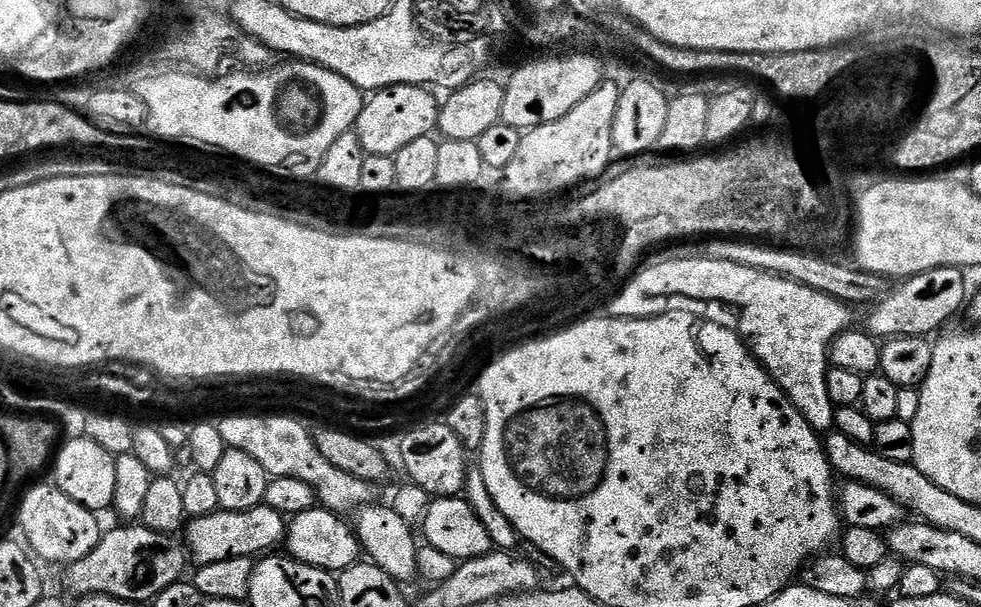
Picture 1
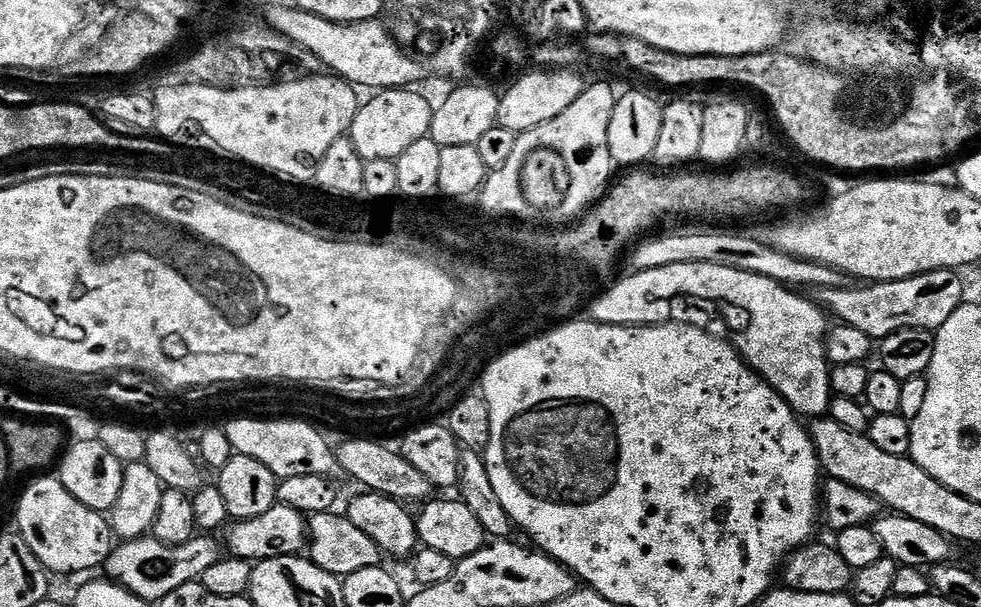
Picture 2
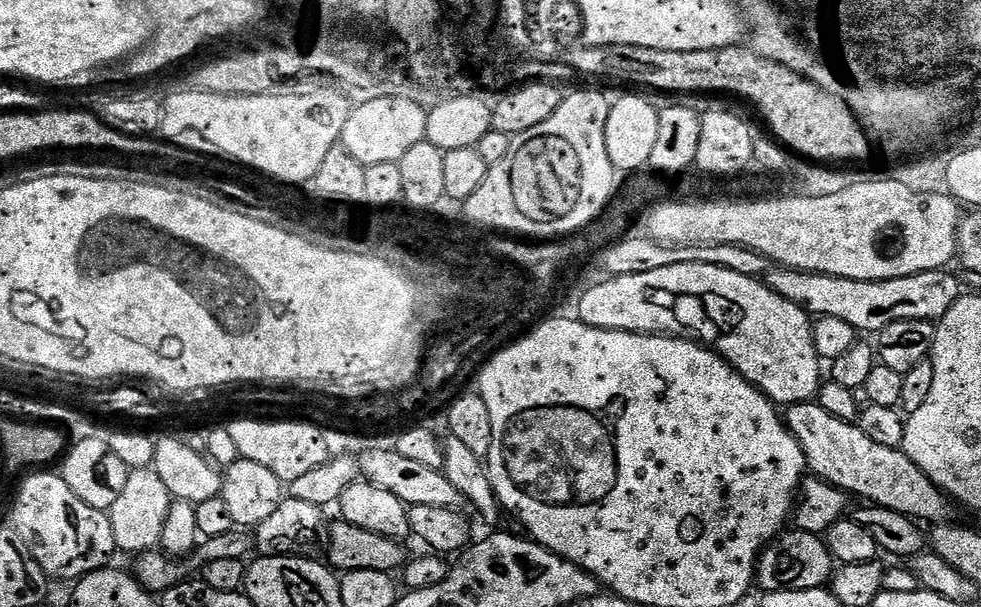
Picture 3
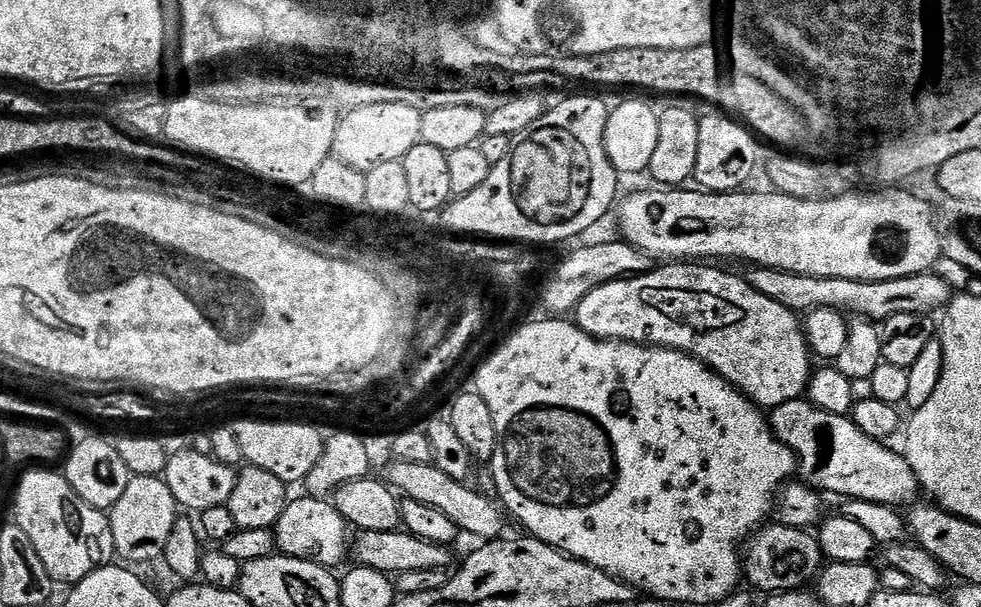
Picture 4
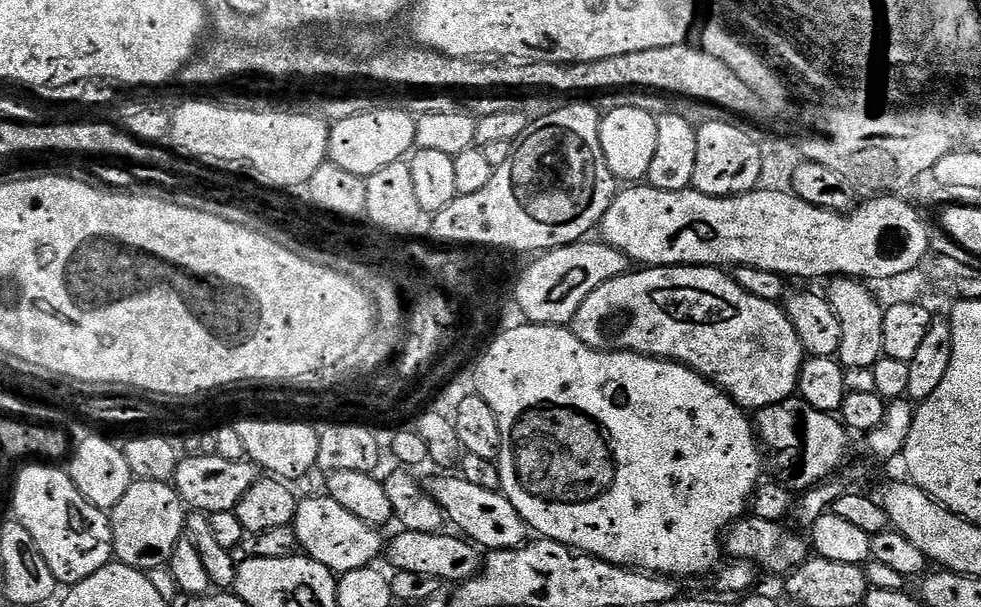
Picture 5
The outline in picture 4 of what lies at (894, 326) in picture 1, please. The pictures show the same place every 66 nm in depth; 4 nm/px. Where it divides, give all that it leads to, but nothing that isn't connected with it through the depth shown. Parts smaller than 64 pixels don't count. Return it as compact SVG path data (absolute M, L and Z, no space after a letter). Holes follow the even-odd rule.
M752 266L747 270L749 272L746 273L746 279L750 287L758 290L758 294L766 294L766 298L778 302L778 306L786 306L786 310L797 314L807 314L818 308L834 308L838 312L855 314L857 317L873 322L883 322L894 318L894 314L922 314L926 316L939 313L954 295L954 289L942 277L931 271L922 272L919 276L907 276L897 280L847 280L846 278L822 278L819 280L813 276L794 274L790 270L778 270L777 268Z

